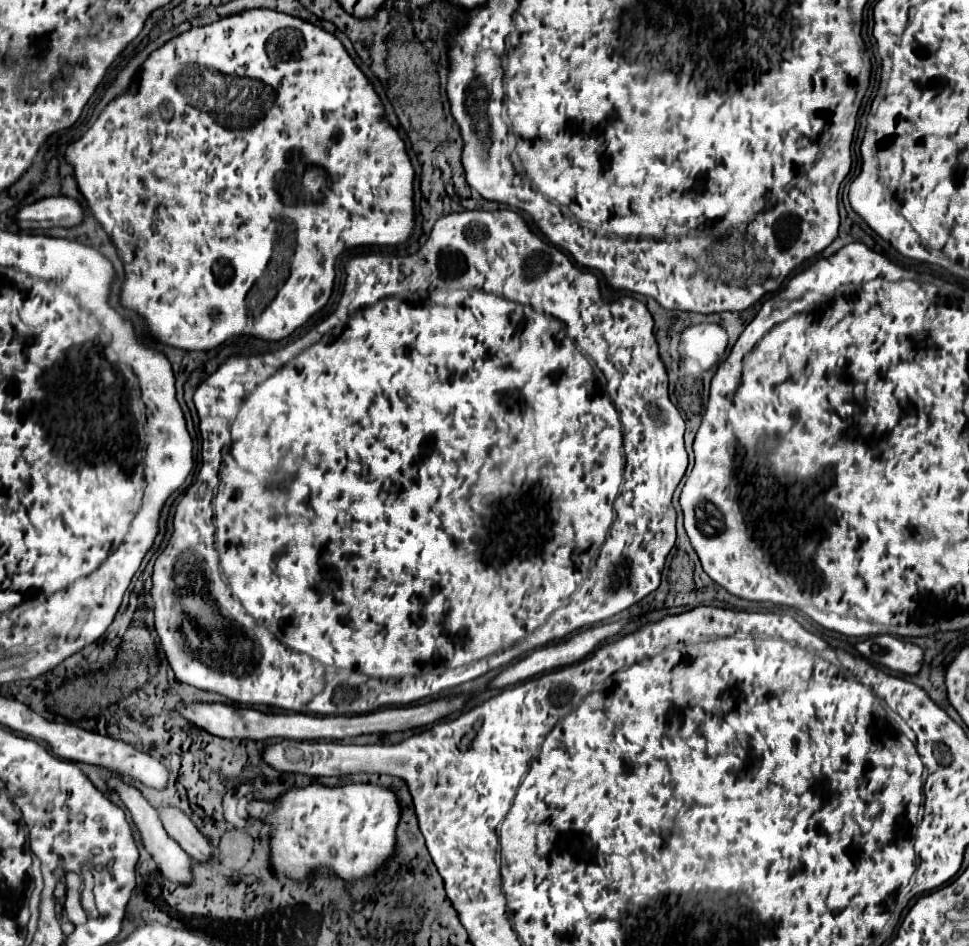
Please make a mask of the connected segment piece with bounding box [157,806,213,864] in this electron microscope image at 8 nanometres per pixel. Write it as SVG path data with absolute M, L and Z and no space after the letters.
M159 808L161 822L165 830L181 844L181 848L197 862L209 862L213 858L213 848L209 840L195 828L195 824L177 808Z

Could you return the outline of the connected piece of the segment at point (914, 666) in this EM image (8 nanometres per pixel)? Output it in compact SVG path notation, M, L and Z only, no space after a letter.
M877 636L859 642L857 652L873 664L887 666L889 670L903 674L917 674L923 666L923 650L911 642L903 642L897 636Z

